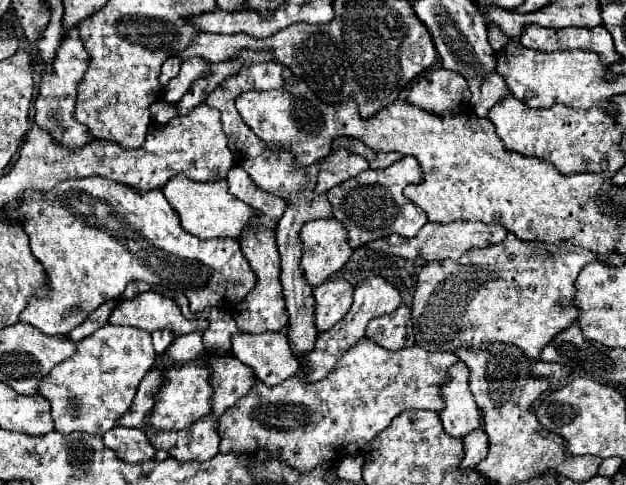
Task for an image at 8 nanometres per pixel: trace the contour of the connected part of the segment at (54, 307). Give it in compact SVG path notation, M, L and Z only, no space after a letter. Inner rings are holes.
M99 176L63 180L49 192L25 192L19 200L19 212L25 220L25 232L31 238L31 252L43 264L49 284L49 294L45 298L37 300L37 296L29 296L19 322L33 324L41 332L65 334L73 330L103 302L119 298L131 280L145 280L185 294L193 312L209 306L221 306L229 311L229 306L243 300L255 286L255 274L241 254L239 240L201 240L185 232L179 224L179 216L173 212L161 190L141 194L127 184Z

